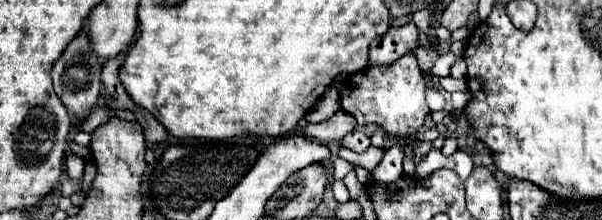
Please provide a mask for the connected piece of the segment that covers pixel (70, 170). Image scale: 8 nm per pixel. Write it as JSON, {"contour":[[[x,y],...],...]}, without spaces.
{"contour":[[[69,154],[65,160],[65,168],[69,178],[81,178],[83,176],[83,168],[85,168],[85,160],[77,154]]]}

